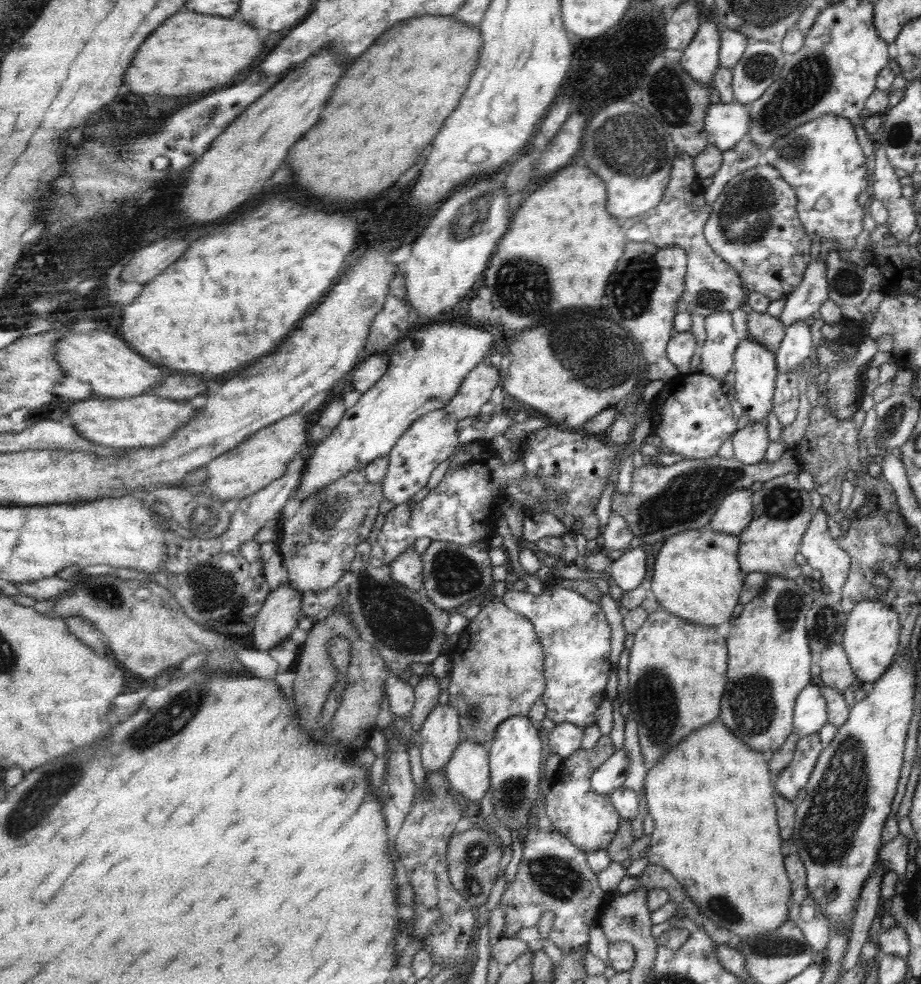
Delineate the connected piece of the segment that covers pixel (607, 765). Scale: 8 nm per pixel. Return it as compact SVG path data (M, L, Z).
M625 750L608 759L593 776L593 787L598 793L611 795L616 790L626 786L630 773L630 759Z

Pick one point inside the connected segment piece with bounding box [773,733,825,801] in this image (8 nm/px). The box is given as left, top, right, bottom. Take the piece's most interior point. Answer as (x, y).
(796, 775)

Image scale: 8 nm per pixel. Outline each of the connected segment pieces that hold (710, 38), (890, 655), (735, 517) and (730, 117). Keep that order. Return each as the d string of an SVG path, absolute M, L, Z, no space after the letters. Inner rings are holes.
M712 17L703 20L696 38L680 58L690 76L712 88L714 72L719 66L720 24Z
M862 600L847 616L841 645L859 685L868 687L875 684L899 655L901 621L902 617L895 609L878 603L878 600Z
M734 490L720 499L716 512L708 523L714 532L739 534L753 520L753 493L751 490Z
M736 100L730 104L711 102L705 120L709 145L720 148L723 154L731 150L747 135L749 122L746 105Z

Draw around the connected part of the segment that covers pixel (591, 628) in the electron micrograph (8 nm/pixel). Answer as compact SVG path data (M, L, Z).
M559 586L552 591L547 589L541 595L534 595L524 589L510 590L503 598L503 604L520 612L529 618L537 629L538 637L546 648L546 671L547 684L546 692L542 701L549 708L549 718L558 724L573 722L583 729L588 728L597 722L597 712L605 702L608 682L612 674L610 656L612 656L612 626L606 618L599 602L588 600L582 592Z

